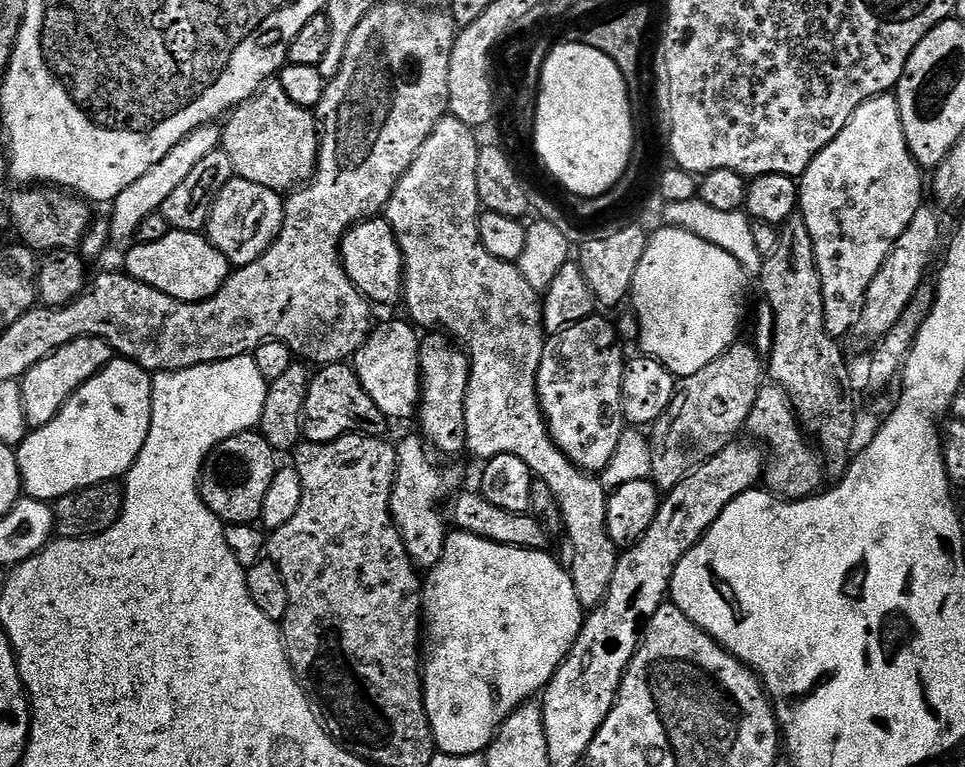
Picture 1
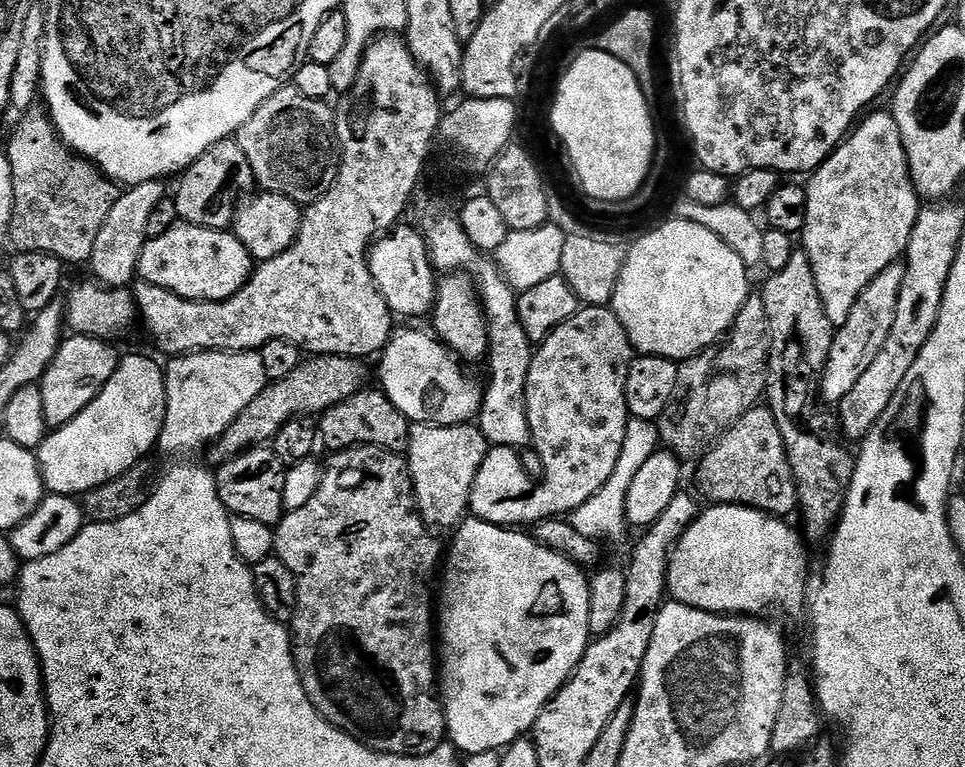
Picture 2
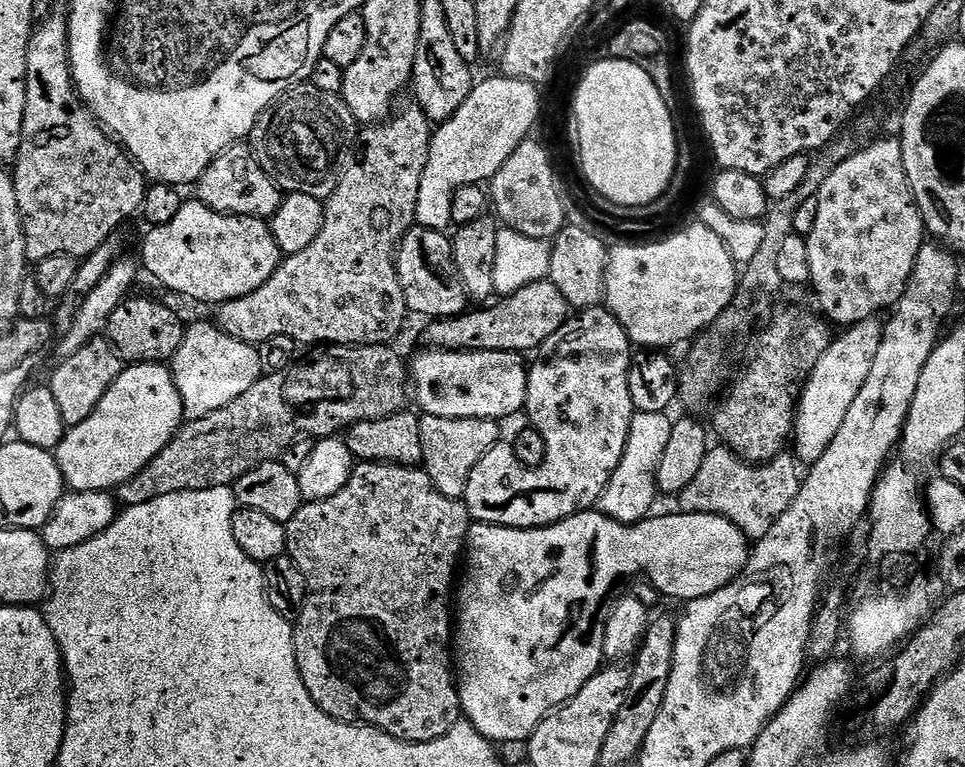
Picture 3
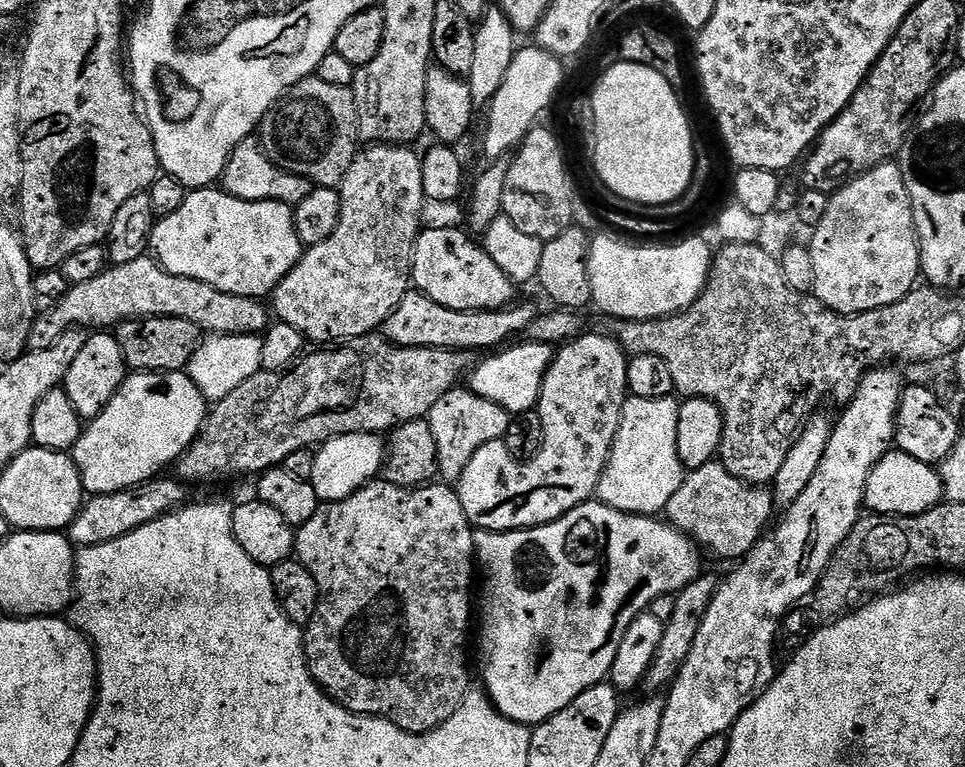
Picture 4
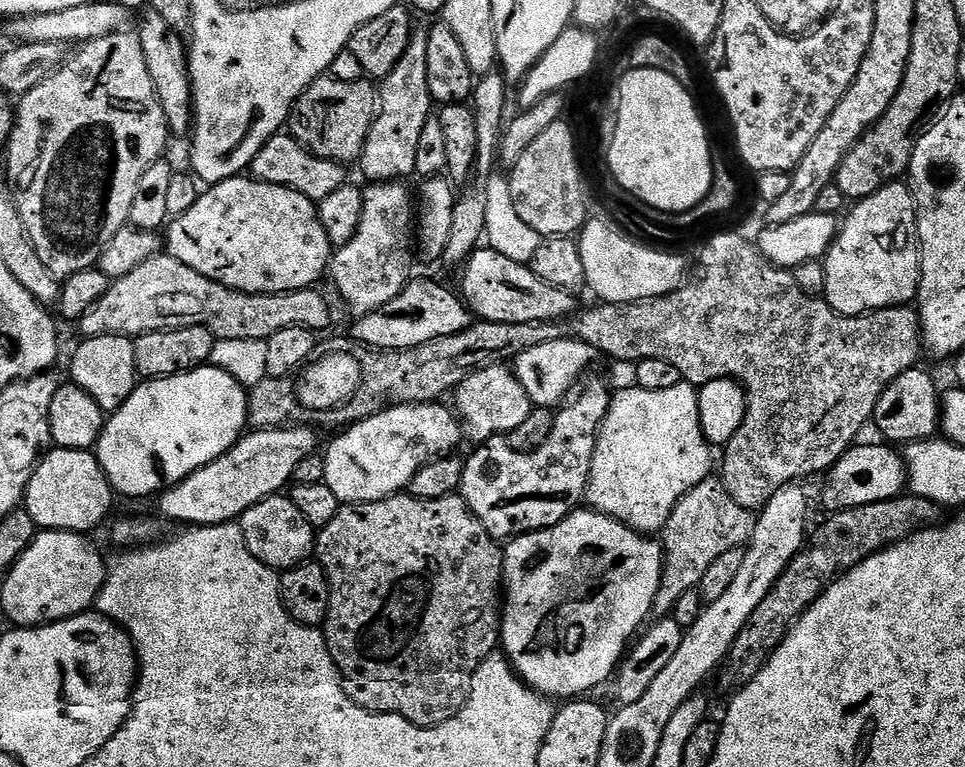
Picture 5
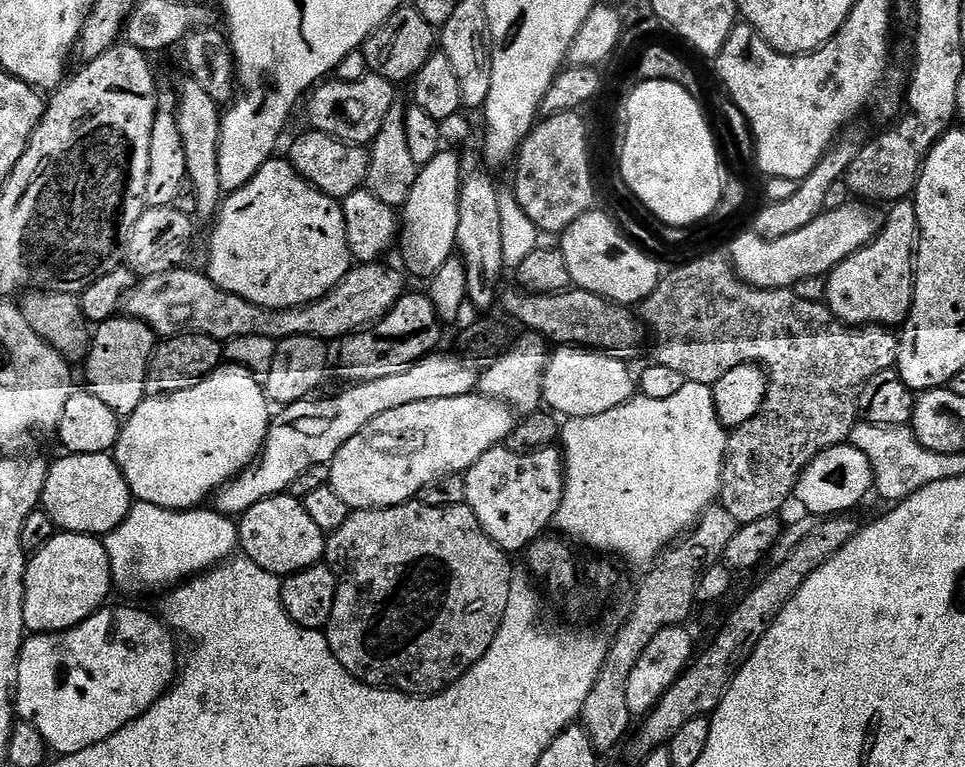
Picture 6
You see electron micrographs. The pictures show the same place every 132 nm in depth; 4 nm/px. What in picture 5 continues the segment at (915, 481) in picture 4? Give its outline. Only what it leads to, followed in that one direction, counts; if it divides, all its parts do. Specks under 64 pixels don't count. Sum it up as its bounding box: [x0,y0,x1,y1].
[824,443,906,514]

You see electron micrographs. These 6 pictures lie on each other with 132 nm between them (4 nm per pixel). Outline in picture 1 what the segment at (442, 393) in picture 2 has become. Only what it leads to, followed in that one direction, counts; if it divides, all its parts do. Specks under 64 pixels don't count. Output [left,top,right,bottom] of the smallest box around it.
[352,320,421,421]

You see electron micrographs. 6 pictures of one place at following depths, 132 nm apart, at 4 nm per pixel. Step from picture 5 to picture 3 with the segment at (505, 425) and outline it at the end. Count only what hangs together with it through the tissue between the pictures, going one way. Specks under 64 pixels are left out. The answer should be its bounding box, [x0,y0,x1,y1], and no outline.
[420,414,501,499]

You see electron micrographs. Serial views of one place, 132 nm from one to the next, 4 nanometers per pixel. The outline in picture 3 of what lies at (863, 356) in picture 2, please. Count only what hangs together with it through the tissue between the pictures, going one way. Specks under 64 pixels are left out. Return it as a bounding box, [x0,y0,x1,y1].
[794,318,884,465]

